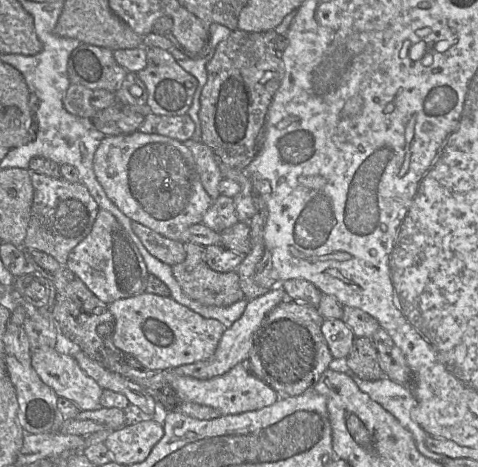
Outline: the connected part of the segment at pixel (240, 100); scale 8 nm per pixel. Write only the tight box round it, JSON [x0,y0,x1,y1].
[199,30,284,171]

